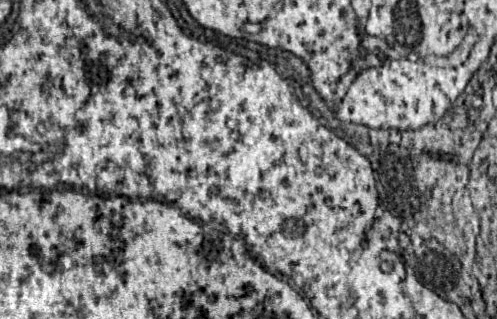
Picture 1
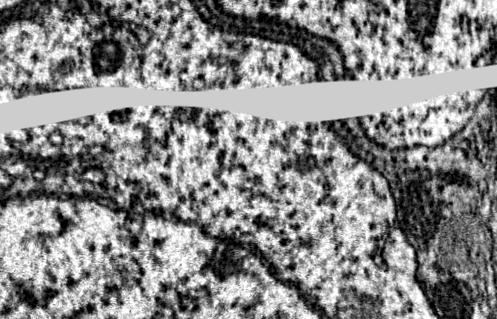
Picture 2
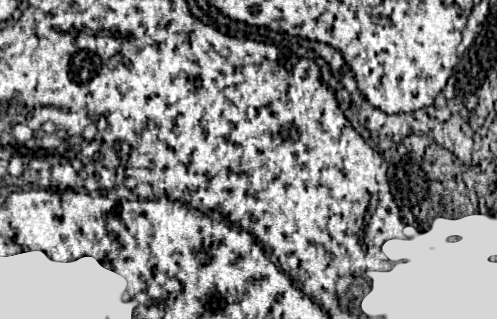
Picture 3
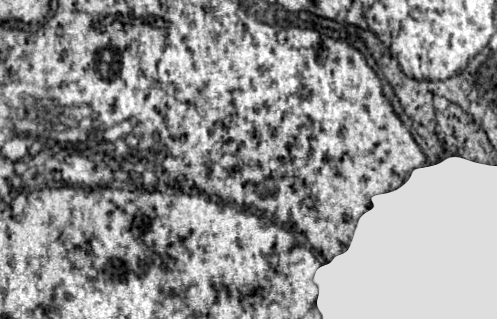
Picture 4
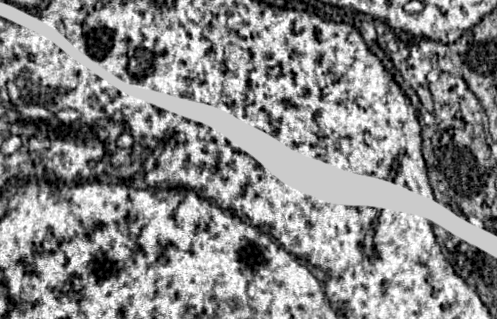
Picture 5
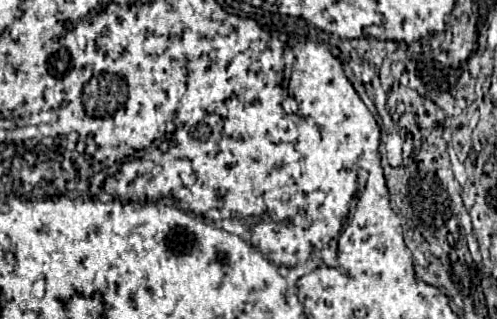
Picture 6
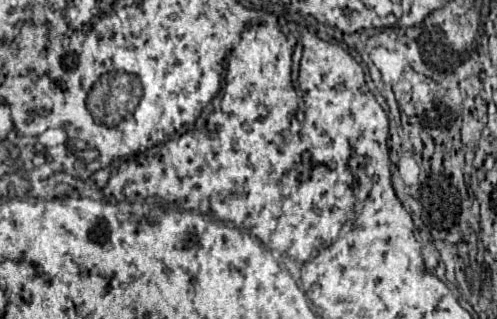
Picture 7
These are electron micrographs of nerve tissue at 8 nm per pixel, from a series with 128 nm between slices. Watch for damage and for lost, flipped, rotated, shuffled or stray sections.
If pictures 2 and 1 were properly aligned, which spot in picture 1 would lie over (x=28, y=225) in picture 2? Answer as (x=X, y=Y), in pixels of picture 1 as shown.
(x=16, y=222)

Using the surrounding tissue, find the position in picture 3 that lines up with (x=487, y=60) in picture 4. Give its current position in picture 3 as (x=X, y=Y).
(x=457, y=72)

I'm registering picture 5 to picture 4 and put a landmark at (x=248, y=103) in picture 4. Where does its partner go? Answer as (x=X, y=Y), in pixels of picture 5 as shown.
(x=244, y=87)

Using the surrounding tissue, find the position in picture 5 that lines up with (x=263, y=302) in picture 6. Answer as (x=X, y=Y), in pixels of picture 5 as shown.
(x=291, y=298)

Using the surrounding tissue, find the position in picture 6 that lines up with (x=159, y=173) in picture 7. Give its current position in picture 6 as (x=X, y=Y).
(x=149, y=174)

